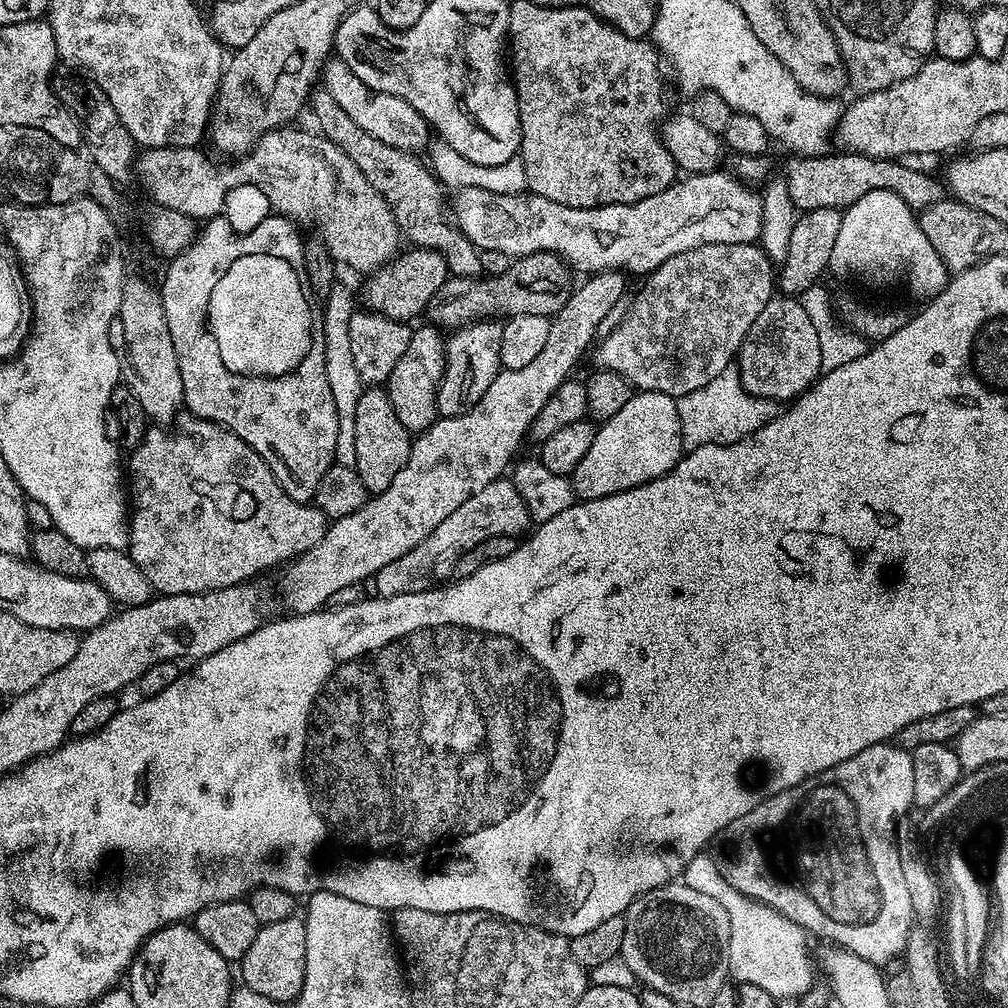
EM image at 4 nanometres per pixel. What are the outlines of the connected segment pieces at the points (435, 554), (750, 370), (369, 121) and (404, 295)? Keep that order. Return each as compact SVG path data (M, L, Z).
M501 478L490 482L490 486L482 486L474 498L466 498L466 502L462 502L462 506L458 506L450 518L445 518L434 529L434 534L422 538L414 550L406 550L402 558L394 558L394 562L382 566L382 570L378 570L374 577L375 595L379 598L398 598L398 594L428 592L431 588L443 585L452 576L454 562L458 562L466 550L478 546L478 542L486 542L486 538L519 537L529 531L528 524L530 517L526 502L522 502L522 494L518 494L511 479Z
M776 294L762 306L762 314L754 318L754 326L740 343L738 371L748 393L763 400L791 402L816 383L822 372L820 328L799 299Z
M338 58L324 61L322 87L328 91L330 98L334 98L334 102L338 102L338 106L342 106L342 110L346 110L346 114L350 114L350 119L356 125L362 126L366 134L374 134L378 142L386 142L386 146L413 154L423 153L423 148L425 147L425 151L429 147L430 125L422 118L422 114L418 114L418 110L414 110L410 102L394 94L376 92L370 86L366 86L366 82L362 82L362 78L358 78L358 74L354 74L354 70L346 66L346 62Z
M415 246L407 250L401 251L398 258L389 261L383 268L376 269L367 277L367 311L377 312L391 320L415 321L415 316L427 309L438 290L442 290L444 283L450 279L448 259L442 254Z

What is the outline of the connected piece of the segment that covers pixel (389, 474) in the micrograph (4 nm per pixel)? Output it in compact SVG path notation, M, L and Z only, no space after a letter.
M380 386L365 387L358 398L358 410L354 410L354 450L350 456L369 493L384 492L386 486L394 482L394 474L406 466L412 441L408 428L398 422L398 414L394 414L387 391Z

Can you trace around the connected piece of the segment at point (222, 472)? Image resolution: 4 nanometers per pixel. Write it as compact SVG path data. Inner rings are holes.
M191 414L177 415L174 427L168 431L149 427L126 460L127 475L132 475L126 551L157 593L198 594L243 584L267 568L287 565L322 542L330 523L324 511L311 503L294 502L282 490L268 463L238 434L223 424Z

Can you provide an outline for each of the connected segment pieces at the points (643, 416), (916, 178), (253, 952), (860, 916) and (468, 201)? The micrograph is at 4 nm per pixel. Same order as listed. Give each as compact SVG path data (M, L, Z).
M637 391L630 398L630 402L626 402L626 406L618 410L618 414L614 414L597 427L594 443L591 444L590 450L586 450L582 462L578 462L578 466L571 474L573 493L580 500L597 500L610 494L634 490L634 486L642 486L646 482L658 479L659 476L666 475L680 461L685 451L676 400L661 392Z
M842 150L838 156L821 154L818 156L791 157L786 179L790 198L800 212L819 208L838 208L845 210L858 202L871 191L893 191L909 204L913 210L923 210L945 199L946 188L928 172L907 168L900 160L876 160L872 156L862 156L857 152Z
M299 915L286 918L283 922L270 922L260 927L258 938L250 945L250 950L238 961L238 976L243 987L262 994L274 1002L291 1005L299 1001L302 982L306 978L306 926Z
M895 742L875 744L862 750L862 754L854 754L854 758L846 758L846 762L838 762L838 766L830 766L830 770L822 770L816 776L803 780L802 783L790 790L782 790L778 794L766 798L766 802L754 806L754 810L750 810L750 814L738 818L727 833L727 836L729 835L728 856L732 860L723 861L722 871L736 890L746 894L752 900L766 905L767 908L774 909L775 912L804 929L805 933L812 935L813 932L814 935L821 936L824 942L831 942L837 948L845 948L848 952L858 954L858 958L877 966L885 966L884 964L890 963L891 960L899 961L907 946L908 935L914 929L914 915L896 849L896 829L898 821L901 819L899 816L907 808L913 807L913 798L914 762L911 751L901 748Z
M697 172L677 179L666 190L658 194L650 194L650 198L642 198L629 204L611 204L597 208L575 208L562 206L562 202L550 202L550 198L542 198L531 194L511 196L510 194L494 194L490 190L462 188L455 193L456 212L454 208L454 224L464 231L466 238L478 250L502 250L502 254L510 254L513 258L552 252L568 263L573 273L595 274L609 270L623 270L625 273L637 272L640 278L662 266L668 258L694 250L696 247L710 243L754 244L759 241L762 230L761 193L753 190L735 175L715 172Z

